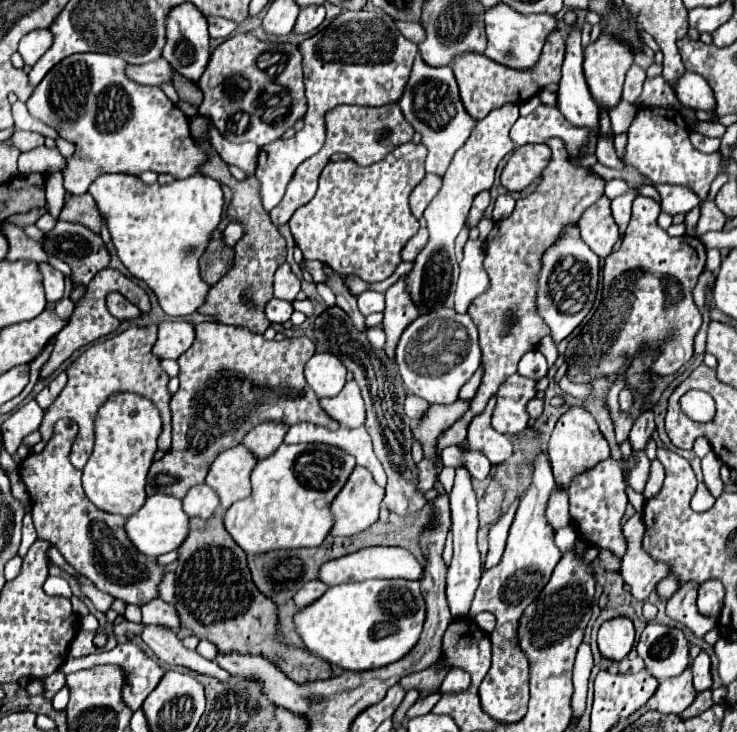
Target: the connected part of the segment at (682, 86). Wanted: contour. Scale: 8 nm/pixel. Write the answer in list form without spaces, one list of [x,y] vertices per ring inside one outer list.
[[[684,72],[676,84],[674,84],[676,96],[684,106],[692,106],[696,110],[706,110],[708,114],[714,116],[714,94],[708,82],[694,74],[694,72]]]

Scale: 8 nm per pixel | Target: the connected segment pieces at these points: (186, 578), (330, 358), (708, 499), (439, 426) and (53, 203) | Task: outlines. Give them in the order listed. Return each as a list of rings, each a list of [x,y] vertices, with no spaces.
[[[212,516],[208,520],[192,518],[190,534],[182,548],[178,548],[178,554],[174,606],[182,626],[190,628],[194,636],[200,640],[208,638],[220,652],[238,650],[242,654],[268,654],[278,662],[278,668],[298,684],[330,678],[332,670],[328,662],[312,652],[286,648],[276,642],[274,604],[256,590],[246,564],[246,552],[226,532],[222,516]]]
[[[316,352],[306,362],[304,376],[318,398],[336,396],[338,390],[346,384],[346,368],[330,352]]]
[[[700,482],[700,484],[698,484],[698,490],[696,490],[696,496],[692,498],[692,510],[704,512],[704,510],[708,510],[712,504],[714,504],[714,496],[708,492],[706,484]]]
[[[454,402],[450,406],[430,406],[430,410],[426,412],[424,418],[414,422],[414,438],[418,438],[424,446],[424,458],[428,460],[436,460],[434,448],[436,448],[436,438],[440,436],[440,432],[444,432],[448,426],[452,426],[466,410],[468,410],[470,402]]]
[[[48,174],[46,176],[46,202],[48,202],[48,208],[50,208],[50,214],[54,218],[58,218],[60,214],[60,208],[64,206],[64,186],[62,186],[62,174]]]

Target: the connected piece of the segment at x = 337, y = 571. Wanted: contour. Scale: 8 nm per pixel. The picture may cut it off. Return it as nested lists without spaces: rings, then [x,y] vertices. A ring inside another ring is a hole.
[[[374,546],[374,548],[364,548],[354,554],[330,560],[322,566],[320,570],[320,580],[324,584],[336,586],[342,582],[350,580],[370,580],[370,578],[406,578],[406,580],[420,580],[424,572],[424,566],[404,548],[384,548],[384,546]]]

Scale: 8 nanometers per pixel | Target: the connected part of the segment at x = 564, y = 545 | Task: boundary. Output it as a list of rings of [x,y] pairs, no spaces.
[[[568,524],[568,526],[560,528],[560,530],[556,530],[554,540],[556,540],[556,546],[558,546],[562,552],[568,552],[568,550],[572,550],[572,548],[574,548],[576,534],[574,534],[574,530],[572,530],[572,528],[570,528],[570,524]]]

